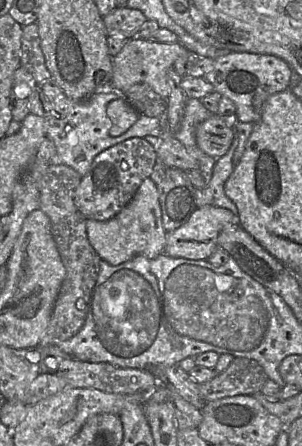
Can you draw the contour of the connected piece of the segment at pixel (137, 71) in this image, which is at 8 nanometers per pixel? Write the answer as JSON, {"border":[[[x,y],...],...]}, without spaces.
{"border":[[[143,38],[126,40],[123,49],[112,58],[112,79],[110,89],[119,93],[127,91],[132,85],[146,84],[163,99],[168,99],[170,87],[167,71],[173,68],[177,58],[188,51],[180,42],[159,43]]]}

